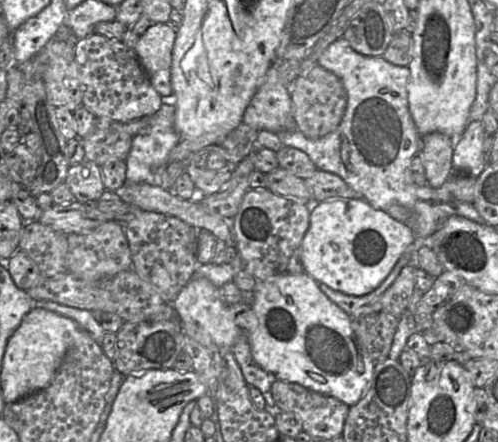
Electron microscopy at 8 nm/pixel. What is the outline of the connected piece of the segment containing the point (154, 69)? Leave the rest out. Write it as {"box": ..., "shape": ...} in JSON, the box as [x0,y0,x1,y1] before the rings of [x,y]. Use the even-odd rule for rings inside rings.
{"box":[134,23,176,100],"shape":[[[153,23],[134,49],[152,86],[164,100],[173,97],[171,65],[175,38],[176,32],[167,23]]]}

